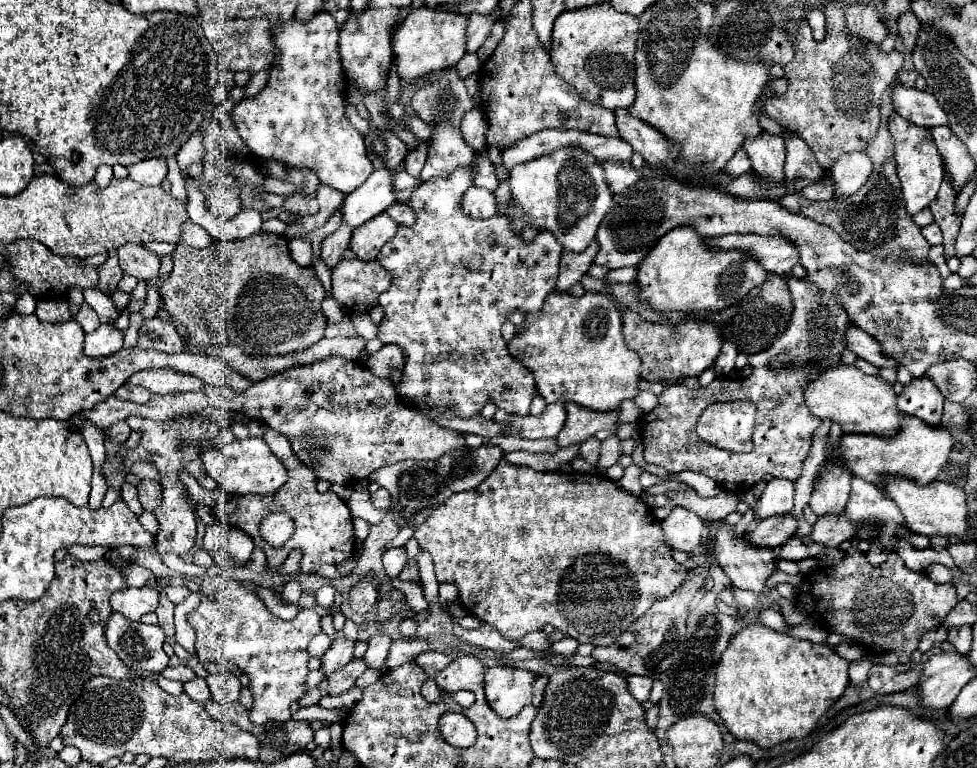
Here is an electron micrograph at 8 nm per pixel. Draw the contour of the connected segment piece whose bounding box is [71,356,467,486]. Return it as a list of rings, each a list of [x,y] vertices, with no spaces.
[[[327,358],[321,362],[315,362],[311,366],[299,366],[295,370],[287,370],[283,374],[265,378],[261,382],[255,382],[251,386],[251,390],[245,392],[235,392],[231,388],[217,388],[217,386],[203,386],[203,390],[199,392],[179,392],[179,394],[163,394],[163,396],[155,396],[151,398],[151,402],[147,402],[147,406],[139,406],[135,402],[123,402],[115,396],[107,398],[105,402],[101,402],[99,406],[95,406],[89,412],[83,412],[79,416],[71,418],[71,424],[75,430],[81,428],[83,420],[91,420],[97,428],[107,430],[109,426],[113,426],[119,420],[125,420],[127,416],[141,416],[141,418],[151,418],[151,420],[169,420],[173,416],[179,414],[195,414],[195,410],[205,410],[205,406],[215,406],[215,408],[223,408],[223,410],[243,410],[243,414],[247,414],[249,418],[255,418],[259,422],[263,422],[267,428],[273,428],[281,434],[285,434],[291,442],[291,448],[295,452],[295,456],[309,468],[315,470],[319,480],[329,480],[331,484],[343,484],[343,486],[351,486],[357,484],[359,480],[369,478],[375,470],[387,466],[387,464],[395,464],[401,460],[437,460],[443,454],[451,452],[451,450],[463,450],[465,438],[461,432],[453,432],[447,430],[439,424],[435,424],[433,420],[405,408],[395,390],[389,390],[391,382],[387,382],[383,378],[383,382],[377,384],[387,384],[387,390],[379,390],[373,384],[373,376],[371,372],[355,366],[355,362],[347,360],[347,358]]]

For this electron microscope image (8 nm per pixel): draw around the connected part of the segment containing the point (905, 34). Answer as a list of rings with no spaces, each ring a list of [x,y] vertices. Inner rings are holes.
[[[903,14],[903,18],[897,18],[897,24],[899,24],[899,36],[903,40],[905,52],[911,52],[919,30],[919,20],[915,18],[915,14]]]

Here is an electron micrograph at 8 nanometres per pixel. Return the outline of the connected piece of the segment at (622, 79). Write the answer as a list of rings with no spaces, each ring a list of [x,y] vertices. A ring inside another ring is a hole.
[[[593,4],[585,6],[579,10],[565,10],[559,14],[559,18],[553,24],[553,34],[551,34],[551,62],[555,66],[555,72],[565,78],[571,86],[583,94],[587,102],[601,104],[603,108],[617,110],[617,108],[629,108],[631,102],[635,100],[635,62],[633,54],[637,50],[637,34],[639,34],[639,20],[633,14],[623,14],[617,12],[611,4]]]

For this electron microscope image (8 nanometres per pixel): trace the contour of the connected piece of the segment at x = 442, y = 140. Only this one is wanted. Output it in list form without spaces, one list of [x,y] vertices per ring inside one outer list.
[[[439,120],[431,124],[429,142],[431,146],[425,168],[421,172],[421,180],[447,176],[457,166],[467,166],[475,156],[475,150],[463,140],[461,130],[449,120]]]

